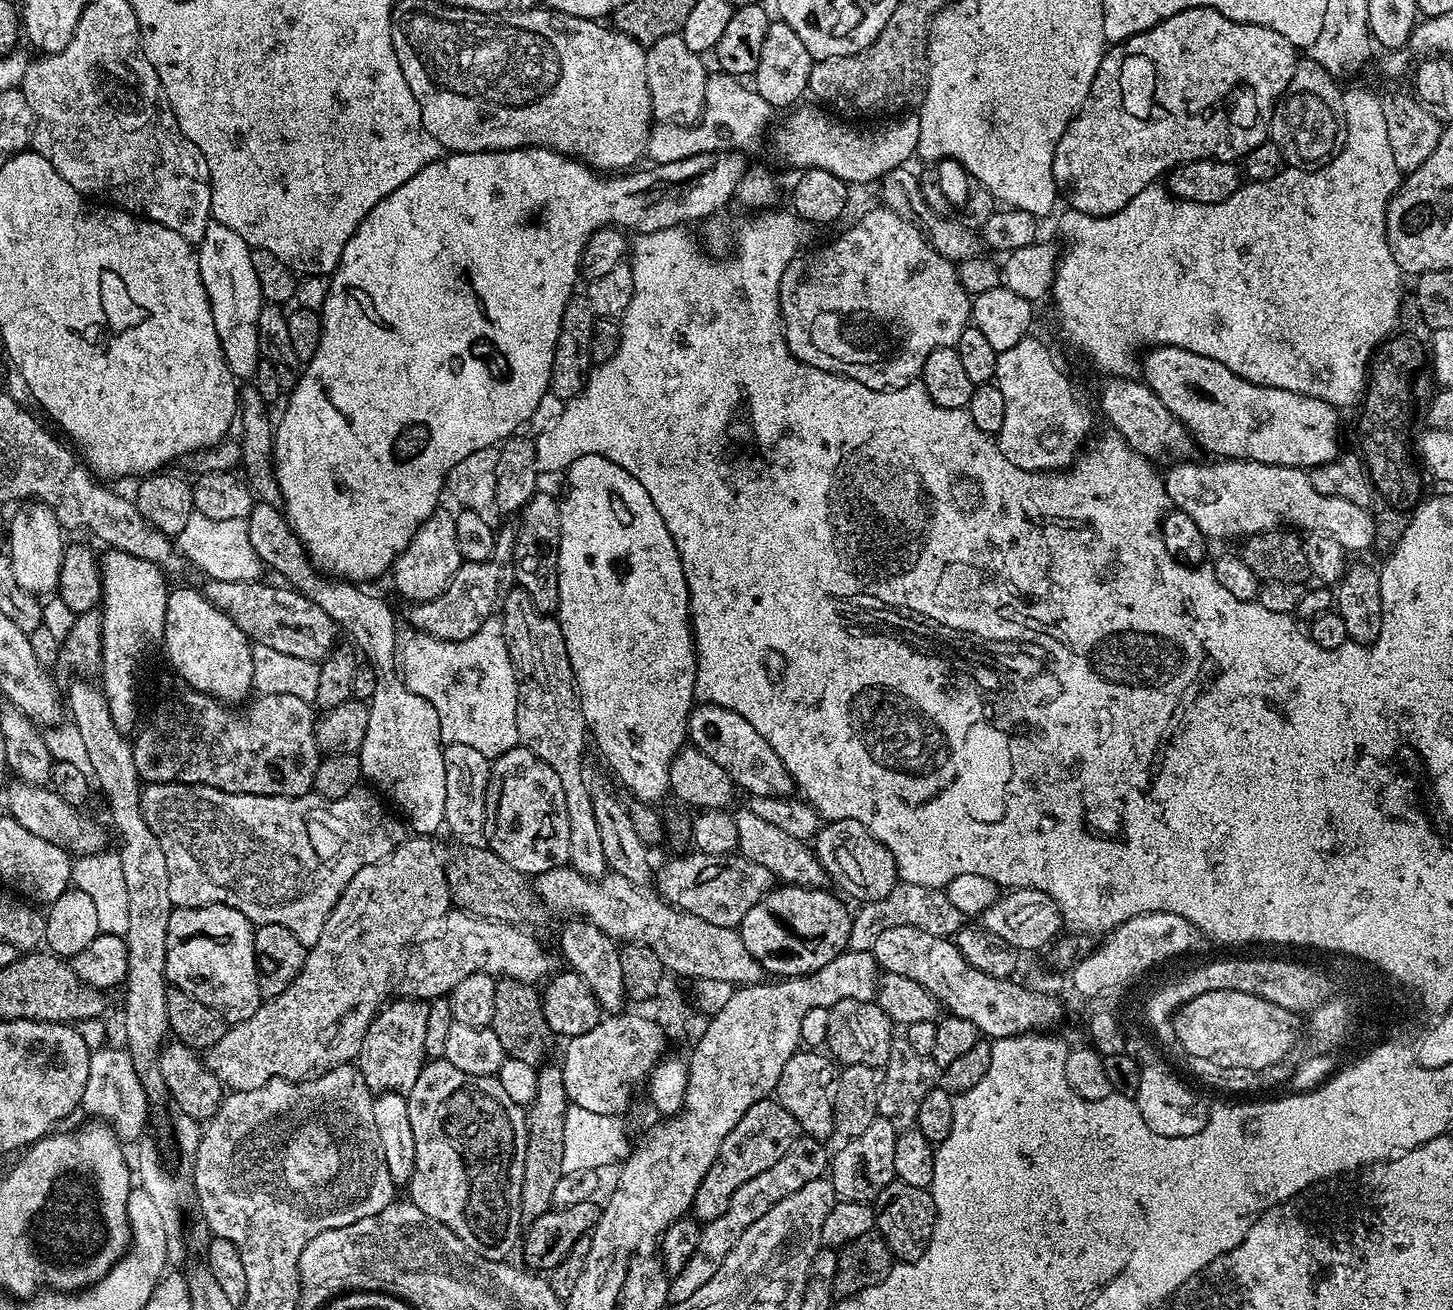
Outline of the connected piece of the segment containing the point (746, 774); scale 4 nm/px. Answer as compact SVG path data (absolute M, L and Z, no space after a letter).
M697 703L688 716L688 735L691 747L697 748L706 758L711 758L730 774L737 789L745 788L749 797L787 796L794 792L792 775L786 770L782 758L774 754L774 748L742 714L726 710L717 704Z

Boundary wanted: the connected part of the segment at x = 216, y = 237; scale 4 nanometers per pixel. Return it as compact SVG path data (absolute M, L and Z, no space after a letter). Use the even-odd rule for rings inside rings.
M210 222L206 234L198 245L198 270L202 274L202 286L206 286L206 298L210 298L210 310L214 314L214 330L218 330L218 342L222 342L222 354L237 378L255 377L260 355L258 314L266 301L258 290L258 277L254 274L252 249L228 224Z

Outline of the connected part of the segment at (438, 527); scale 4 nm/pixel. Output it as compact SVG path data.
M451 511L432 512L414 534L410 546L406 546L406 550L392 564L390 577L408 602L424 604L427 600L438 598L460 568L462 561L458 554L458 537L454 535L455 521Z

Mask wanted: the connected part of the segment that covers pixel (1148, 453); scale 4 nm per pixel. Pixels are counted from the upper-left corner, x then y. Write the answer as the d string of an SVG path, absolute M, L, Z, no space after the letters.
M1108 378L1105 381L1100 388L1100 406L1126 444L1153 462L1159 461L1159 456L1191 457L1188 455L1194 449L1194 441L1188 429L1166 410L1166 406L1162 406L1147 384L1136 378Z

